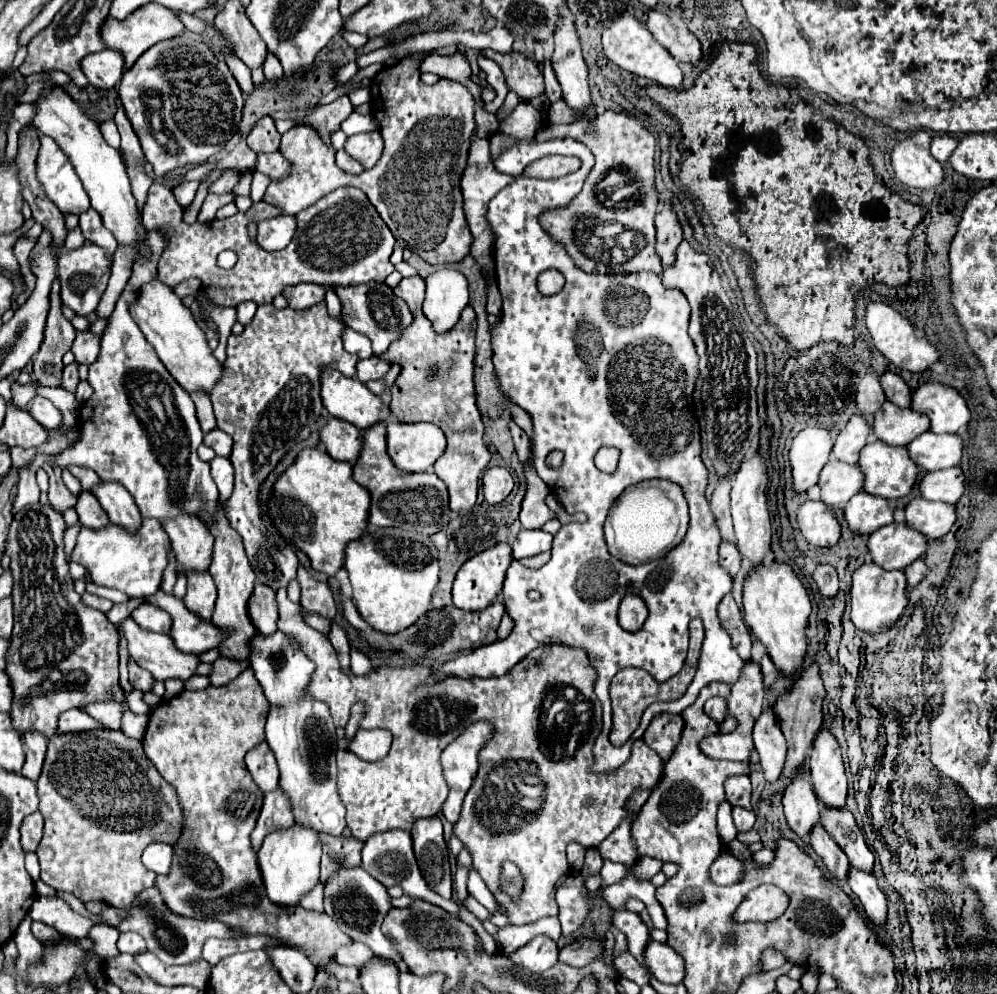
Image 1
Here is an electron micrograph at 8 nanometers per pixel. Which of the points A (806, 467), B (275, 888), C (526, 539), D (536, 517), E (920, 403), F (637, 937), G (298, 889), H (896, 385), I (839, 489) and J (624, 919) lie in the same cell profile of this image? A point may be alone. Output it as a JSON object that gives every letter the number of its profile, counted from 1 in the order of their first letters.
{"A":1,"B":2,"C":3,"D":4,"E":5,"F":6,"G":2,"H":7,"I":8,"J":6}

